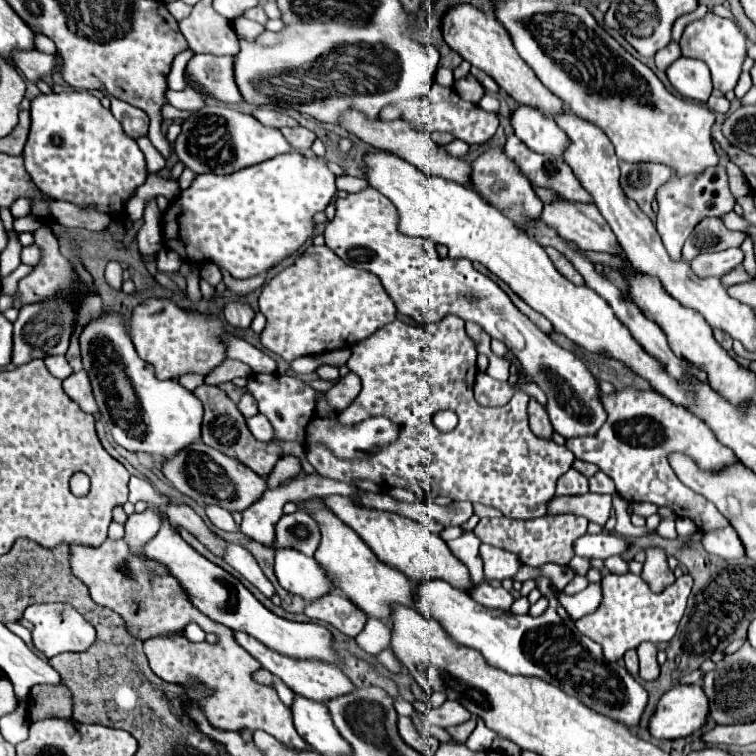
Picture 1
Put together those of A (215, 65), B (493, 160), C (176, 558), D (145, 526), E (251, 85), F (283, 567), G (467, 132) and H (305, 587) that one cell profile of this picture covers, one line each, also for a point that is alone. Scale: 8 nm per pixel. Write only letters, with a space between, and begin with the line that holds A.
A
B
C
D
E
F H
G

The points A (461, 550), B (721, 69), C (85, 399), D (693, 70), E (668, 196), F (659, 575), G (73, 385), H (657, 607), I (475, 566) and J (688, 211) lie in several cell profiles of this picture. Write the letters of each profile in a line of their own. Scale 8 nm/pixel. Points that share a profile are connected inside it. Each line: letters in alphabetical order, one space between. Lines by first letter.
A I
B
C G
D
E J
F
H

